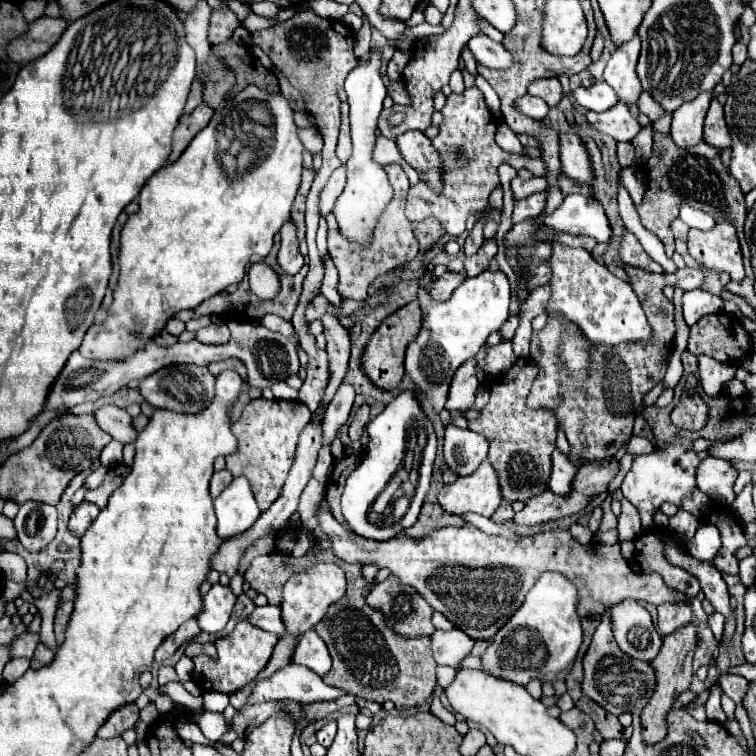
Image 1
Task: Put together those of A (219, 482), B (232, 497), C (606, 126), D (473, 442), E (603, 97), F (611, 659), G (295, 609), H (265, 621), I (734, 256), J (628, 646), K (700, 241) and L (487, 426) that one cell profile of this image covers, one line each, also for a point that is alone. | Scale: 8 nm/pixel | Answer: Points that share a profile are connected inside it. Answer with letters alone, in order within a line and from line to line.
A
B
C
D
E
F
G
H
I K
J
L

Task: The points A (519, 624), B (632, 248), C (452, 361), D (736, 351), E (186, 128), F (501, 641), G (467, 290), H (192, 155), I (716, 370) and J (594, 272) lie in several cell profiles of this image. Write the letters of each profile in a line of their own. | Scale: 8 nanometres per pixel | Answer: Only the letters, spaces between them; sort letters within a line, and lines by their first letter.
A F
B
C G
D
E
H
I
J

